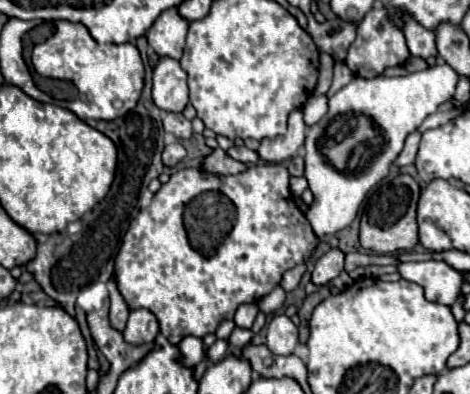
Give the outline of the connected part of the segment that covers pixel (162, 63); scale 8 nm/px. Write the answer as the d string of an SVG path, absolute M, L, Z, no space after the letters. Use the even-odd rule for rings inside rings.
M161 57L153 69L153 101L163 111L179 113L189 103L187 97L187 73L179 61Z

